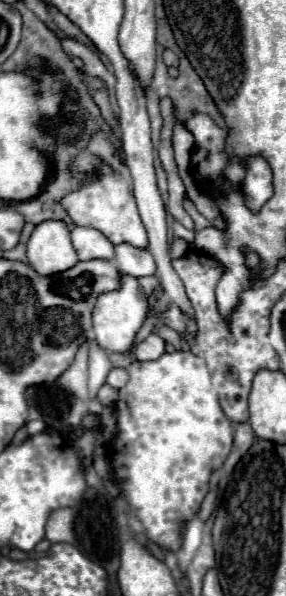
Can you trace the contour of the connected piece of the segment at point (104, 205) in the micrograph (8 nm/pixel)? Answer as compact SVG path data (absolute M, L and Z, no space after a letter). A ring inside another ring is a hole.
M98 130L98 132L92 134L88 146L84 150L80 150L70 160L70 168L74 172L74 178L80 184L78 184L76 190L68 192L60 200L60 204L68 212L72 222L76 226L92 226L92 228L100 230L112 244L128 242L132 246L146 248L148 246L148 236L146 236L146 228L144 228L144 224L140 220L136 200L132 196L130 170L118 158L118 154L114 150L114 144L112 144L112 140L108 138L108 134L104 130ZM92 168L96 168L96 178L90 180L90 182L84 182L84 174L92 172Z

